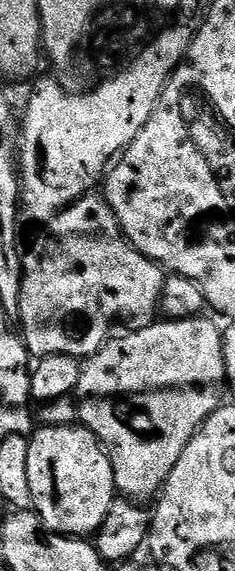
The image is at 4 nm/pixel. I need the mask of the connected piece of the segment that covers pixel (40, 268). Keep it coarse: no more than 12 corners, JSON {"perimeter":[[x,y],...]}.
{"perimeter":[[99,194],[26,249],[32,357],[86,358],[156,319],[165,272]]}

